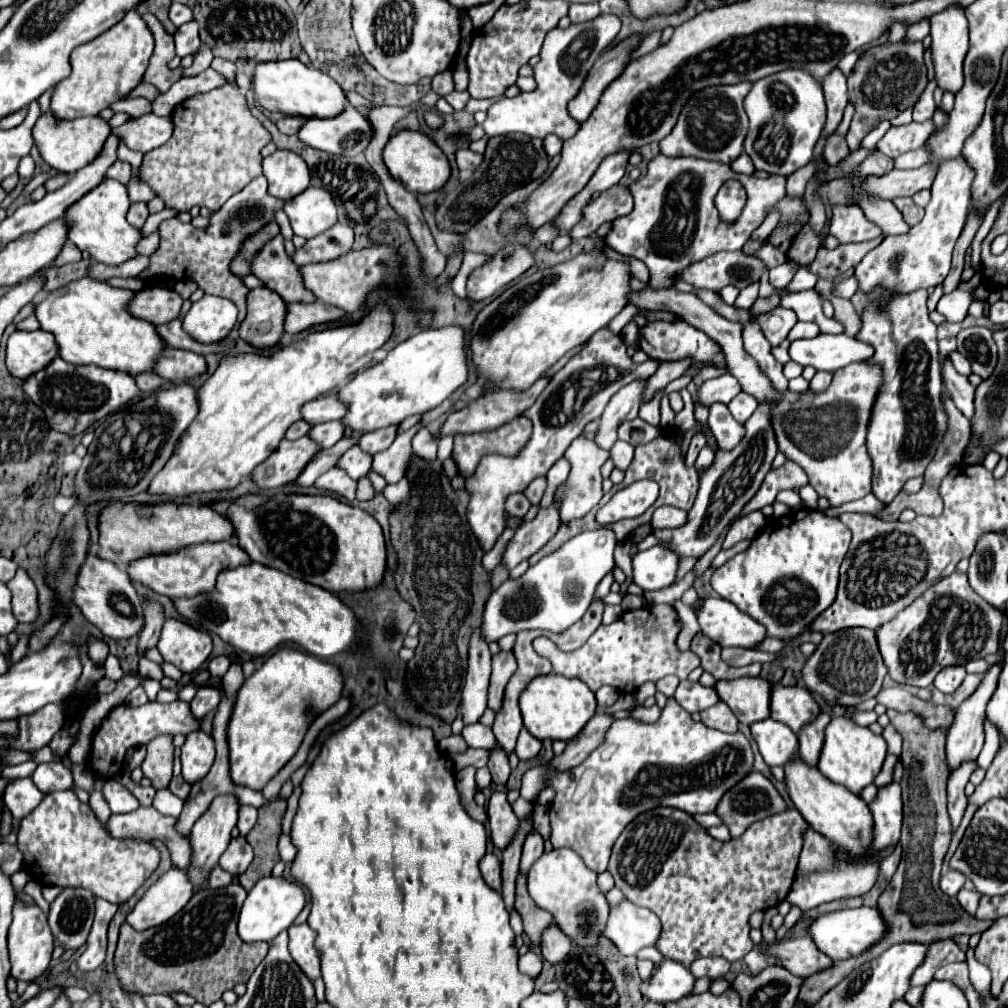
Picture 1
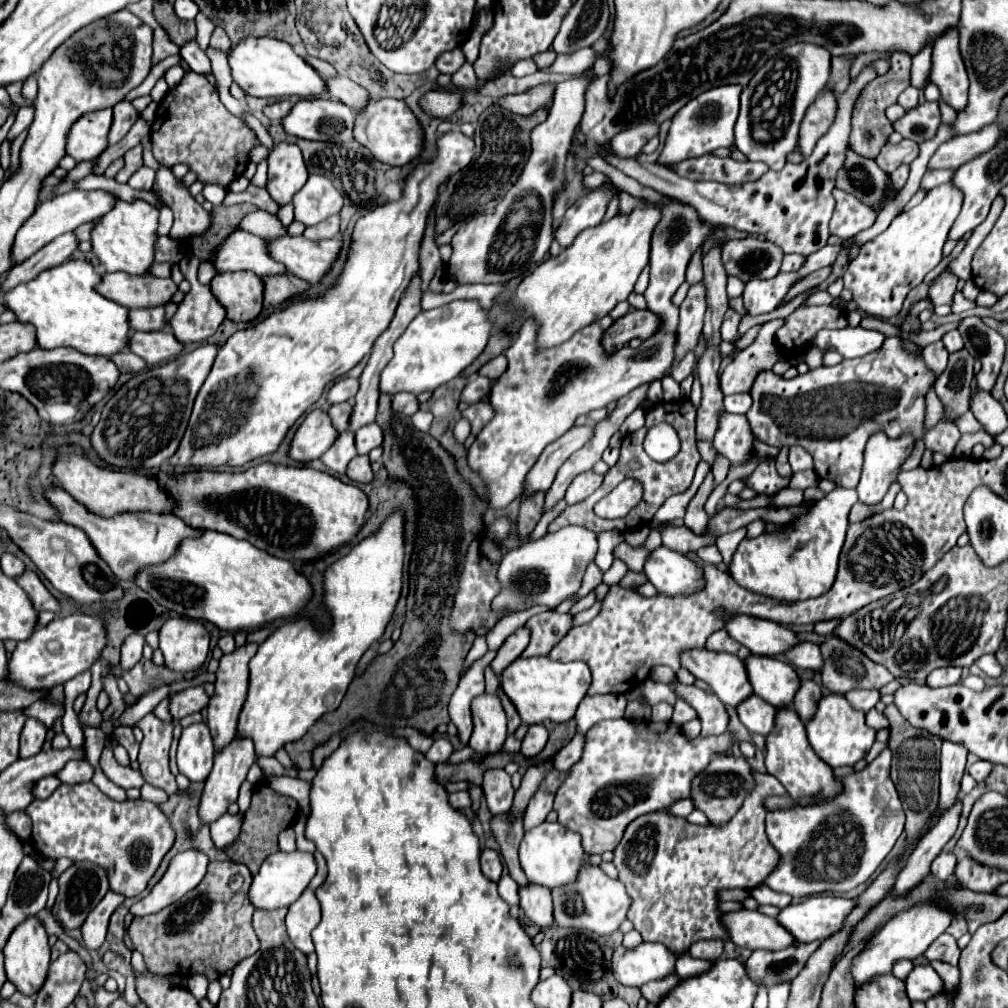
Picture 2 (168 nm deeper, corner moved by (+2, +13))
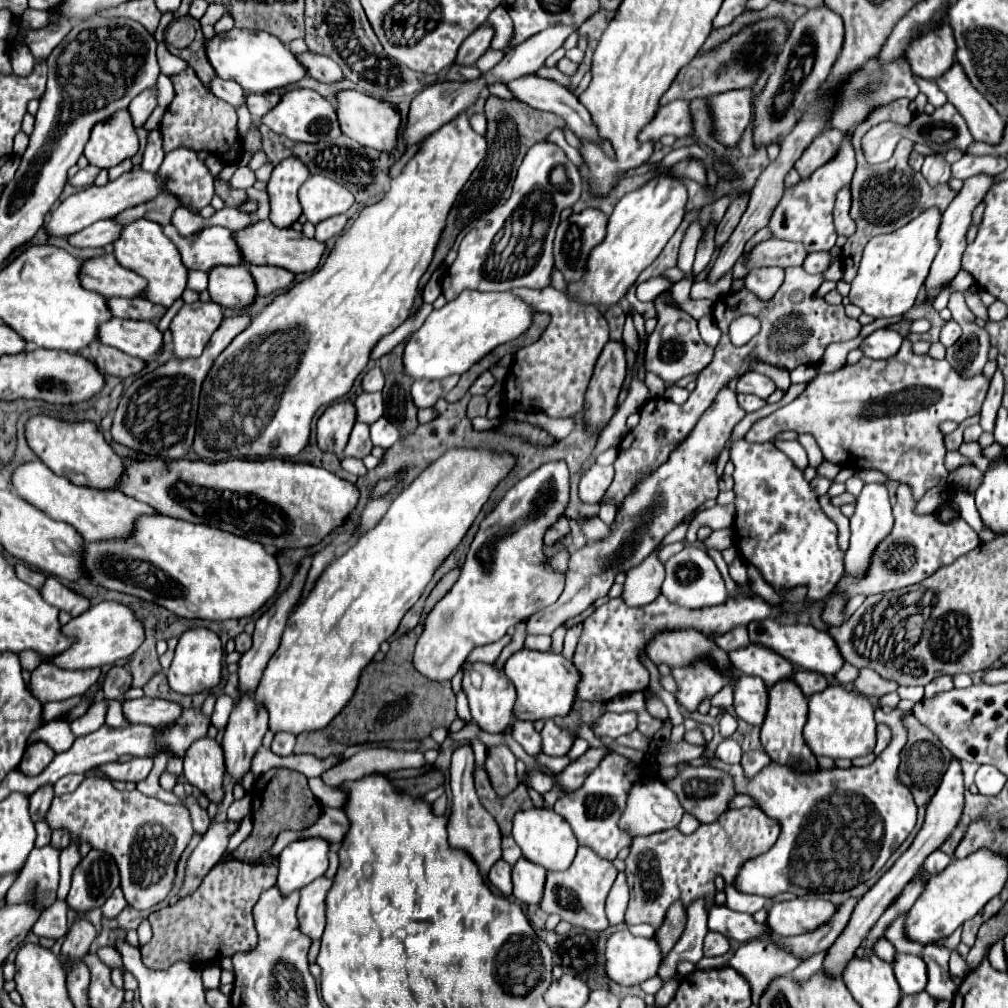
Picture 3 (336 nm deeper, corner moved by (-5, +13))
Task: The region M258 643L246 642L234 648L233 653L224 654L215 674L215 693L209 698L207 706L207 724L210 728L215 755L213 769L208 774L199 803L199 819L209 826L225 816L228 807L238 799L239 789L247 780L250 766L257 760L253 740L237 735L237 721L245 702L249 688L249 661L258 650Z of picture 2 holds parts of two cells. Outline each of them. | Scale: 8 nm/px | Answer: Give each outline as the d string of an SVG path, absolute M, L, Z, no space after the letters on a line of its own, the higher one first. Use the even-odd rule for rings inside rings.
M246 642L241 647L234 648L233 653L224 654L219 660L220 664L215 672L215 693L209 698L206 721L210 728L215 752L221 751L231 744L237 735L237 721L249 688L249 661L256 654L258 647L258 643Z
M235 735L234 740L221 751L215 752L213 759L213 769L208 774L205 787L201 793L199 803L199 819L209 826L212 822L219 820L219 817L225 816L228 807L238 799L239 789L247 780L250 766L257 760L257 754L253 745L253 740L249 737Z

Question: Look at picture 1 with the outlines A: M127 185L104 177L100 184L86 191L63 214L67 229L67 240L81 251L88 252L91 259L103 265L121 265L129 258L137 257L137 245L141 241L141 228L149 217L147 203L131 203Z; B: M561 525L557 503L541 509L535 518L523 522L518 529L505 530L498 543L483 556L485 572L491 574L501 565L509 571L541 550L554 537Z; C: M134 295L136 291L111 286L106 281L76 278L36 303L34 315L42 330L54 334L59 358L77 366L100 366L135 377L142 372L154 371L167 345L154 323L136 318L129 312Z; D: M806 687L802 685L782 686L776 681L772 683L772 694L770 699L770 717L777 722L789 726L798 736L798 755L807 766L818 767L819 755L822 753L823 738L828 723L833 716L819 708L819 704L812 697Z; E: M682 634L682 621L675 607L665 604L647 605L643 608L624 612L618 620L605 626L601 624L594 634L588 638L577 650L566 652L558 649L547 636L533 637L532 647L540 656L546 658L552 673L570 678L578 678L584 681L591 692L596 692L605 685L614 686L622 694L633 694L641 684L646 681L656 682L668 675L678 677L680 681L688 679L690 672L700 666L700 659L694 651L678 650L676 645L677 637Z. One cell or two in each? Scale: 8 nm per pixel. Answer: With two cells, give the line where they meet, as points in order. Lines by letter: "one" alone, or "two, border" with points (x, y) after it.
A: two, border (131, 203), (126, 212), (127, 221), (140, 229)
B: two, border (515, 530), (504, 544), (499, 564)
C: one
D: two, border (821, 710), (809, 721), (797, 735)
E: one

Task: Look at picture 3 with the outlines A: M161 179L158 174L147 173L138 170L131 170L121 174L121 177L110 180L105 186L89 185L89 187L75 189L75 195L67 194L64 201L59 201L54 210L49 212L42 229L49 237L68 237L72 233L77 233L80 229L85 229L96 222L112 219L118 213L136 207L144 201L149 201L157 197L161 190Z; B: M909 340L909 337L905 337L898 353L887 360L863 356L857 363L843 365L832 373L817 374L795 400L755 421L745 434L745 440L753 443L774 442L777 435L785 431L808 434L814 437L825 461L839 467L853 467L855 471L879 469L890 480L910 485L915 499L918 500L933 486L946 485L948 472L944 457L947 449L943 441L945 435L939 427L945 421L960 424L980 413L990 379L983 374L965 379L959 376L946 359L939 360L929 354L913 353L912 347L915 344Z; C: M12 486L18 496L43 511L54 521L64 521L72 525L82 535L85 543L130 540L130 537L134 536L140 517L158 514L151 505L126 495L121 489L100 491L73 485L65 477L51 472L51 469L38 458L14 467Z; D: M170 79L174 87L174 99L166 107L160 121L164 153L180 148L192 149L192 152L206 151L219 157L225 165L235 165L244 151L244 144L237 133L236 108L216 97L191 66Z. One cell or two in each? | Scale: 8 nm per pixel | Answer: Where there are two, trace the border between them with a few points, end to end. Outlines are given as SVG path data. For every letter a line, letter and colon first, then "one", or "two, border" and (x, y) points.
A: one
B: one
C: one
D: one

